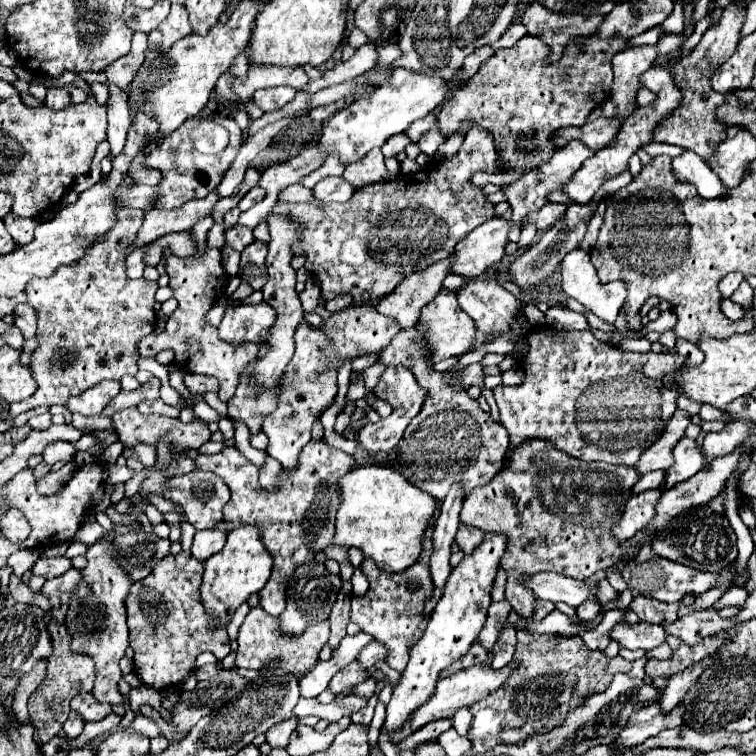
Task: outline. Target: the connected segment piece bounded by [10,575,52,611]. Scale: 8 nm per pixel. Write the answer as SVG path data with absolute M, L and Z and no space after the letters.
M12 575L10 577L10 593L12 597L18 601L18 603L24 603L24 605L36 605L44 611L50 611L52 605L50 605L50 599L42 593L42 591L32 591L28 583L24 583L20 577Z

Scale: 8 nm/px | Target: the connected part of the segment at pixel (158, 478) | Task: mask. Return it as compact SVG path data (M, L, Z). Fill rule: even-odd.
M128 409L128 411L120 411L116 415L112 415L112 421L114 421L114 429L118 433L118 441L124 443L124 447L136 447L136 445L154 445L156 447L156 463L154 463L154 471L150 467L146 467L144 471L148 471L150 475L142 481L140 485L140 501L138 503L132 503L132 513L130 517L138 517L138 511L144 513L146 505L144 501L150 501L152 495L158 495L158 497L164 497L164 489L168 489L168 475L166 475L166 469L170 463L178 461L180 457L186 457L188 455L188 449L200 449L206 441L210 441L210 429L208 429L208 423L202 421L202 419L194 419L190 423L182 423L180 419L170 419L170 417L162 417L162 415L142 415L140 411L136 409Z

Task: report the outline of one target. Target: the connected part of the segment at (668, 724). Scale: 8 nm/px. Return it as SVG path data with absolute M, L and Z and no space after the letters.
M678 703L668 715L660 711L660 705L648 705L632 717L628 723L628 729L620 733L620 739L614 741L614 745L640 745L650 737L656 737L664 729L674 729L684 725L684 713L686 713L686 703Z

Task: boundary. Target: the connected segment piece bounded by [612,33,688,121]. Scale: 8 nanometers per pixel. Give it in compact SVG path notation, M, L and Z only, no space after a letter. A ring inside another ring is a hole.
M666 33L664 37L660 37L656 45L632 47L632 49L626 49L624 53L618 53L612 59L612 67L616 73L616 89L612 89L612 101L618 105L616 117L620 117L620 121L624 121L624 117L628 117L628 113L632 113L634 109L632 103L634 103L636 91L642 87L640 73L648 71L650 65L656 61L656 57L682 49L686 39L688 37L684 33L680 35Z

